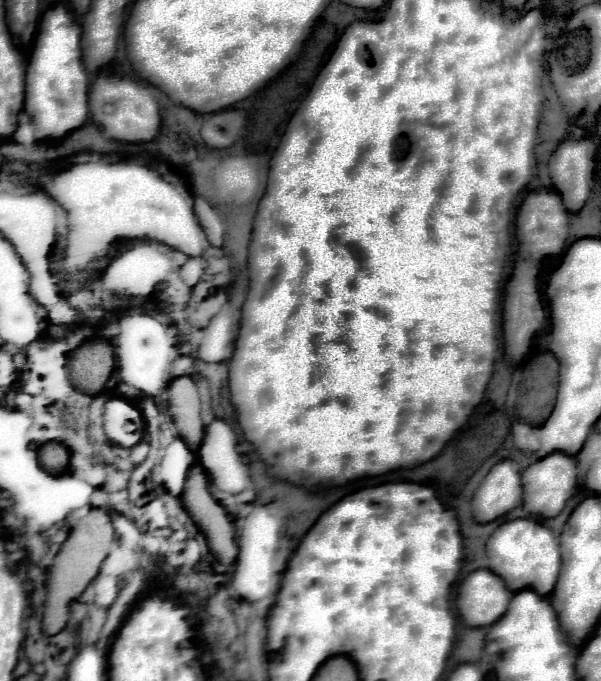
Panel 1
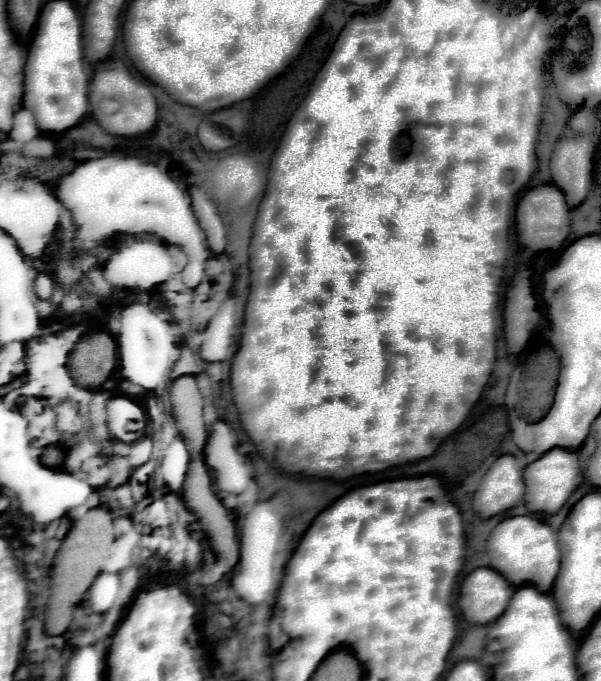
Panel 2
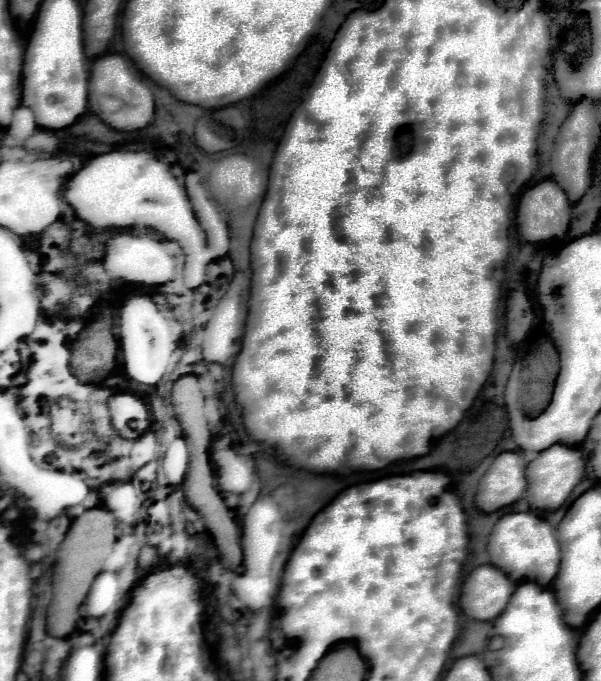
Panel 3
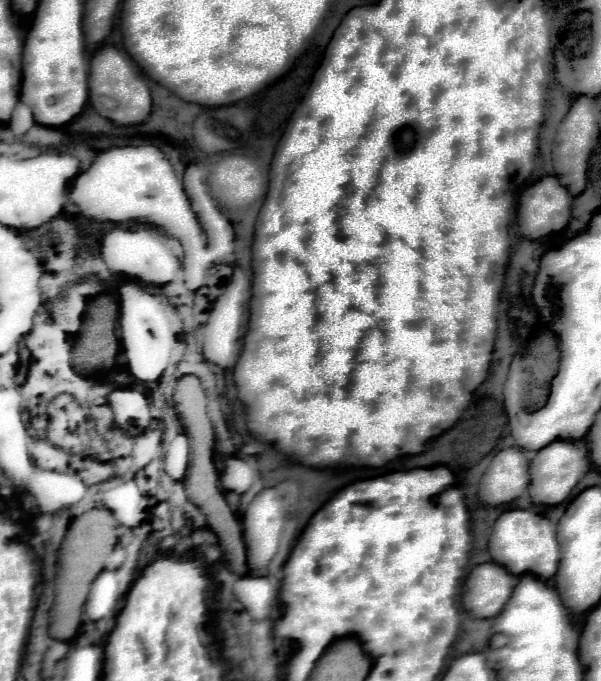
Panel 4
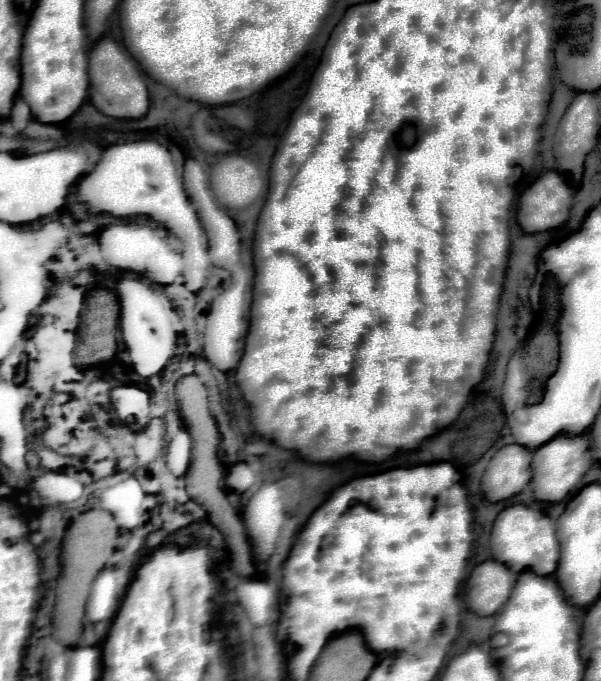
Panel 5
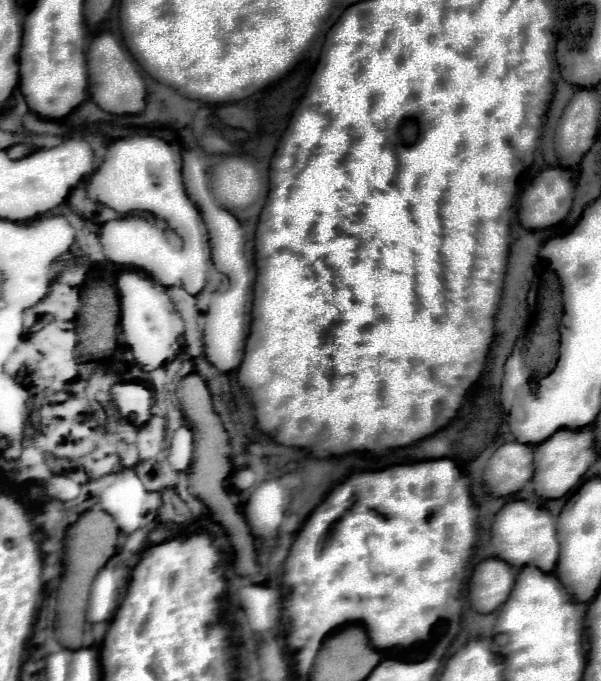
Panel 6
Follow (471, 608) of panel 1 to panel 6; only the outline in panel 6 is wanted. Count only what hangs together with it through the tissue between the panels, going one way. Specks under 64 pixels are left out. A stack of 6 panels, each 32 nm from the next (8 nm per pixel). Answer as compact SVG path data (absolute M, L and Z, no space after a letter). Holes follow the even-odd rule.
M490 558L480 562L468 584L470 606L480 614L490 614L508 600L508 592L512 592L512 584L516 582L516 570L498 560Z

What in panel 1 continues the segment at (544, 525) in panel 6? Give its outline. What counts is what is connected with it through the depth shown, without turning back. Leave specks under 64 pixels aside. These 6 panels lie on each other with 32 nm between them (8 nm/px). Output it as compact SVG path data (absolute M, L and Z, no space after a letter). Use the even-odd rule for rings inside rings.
M528 518L504 522L488 538L486 554L488 568L492 568L496 576L504 576L504 584L508 584L512 592L520 592L520 588L536 588L540 596L548 596L552 592L560 572L560 544L546 526Z

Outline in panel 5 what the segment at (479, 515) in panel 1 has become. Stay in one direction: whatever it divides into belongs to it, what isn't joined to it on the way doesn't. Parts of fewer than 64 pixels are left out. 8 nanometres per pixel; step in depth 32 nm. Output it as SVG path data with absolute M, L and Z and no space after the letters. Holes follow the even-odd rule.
M510 444L500 448L482 476L484 498L502 502L518 496L530 482L530 460L532 454L524 446Z

